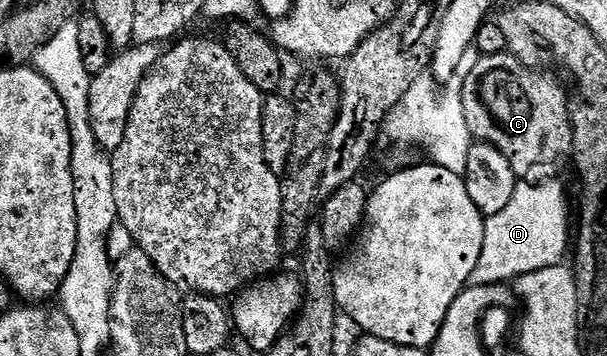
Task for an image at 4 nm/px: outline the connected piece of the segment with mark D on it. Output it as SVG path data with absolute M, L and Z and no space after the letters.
M549 178L543 181L540 181L536 184L534 183L526 183L524 181L517 181L514 195L510 200L509 205L505 207L505 209L500 210L498 214L494 214L485 219L484 224L484 232L483 232L483 244L482 244L482 252L479 254L478 263L474 266L473 273L467 278L466 286L469 288L473 288L474 286L482 286L482 285L492 285L498 283L507 283L515 281L516 278L520 276L525 276L527 273L532 273L534 270L540 269L548 269L552 268L555 265L561 264L565 261L565 254L568 250L570 250L570 230L568 232L568 206L566 204L566 194L564 192L564 186L559 181L558 178Z

